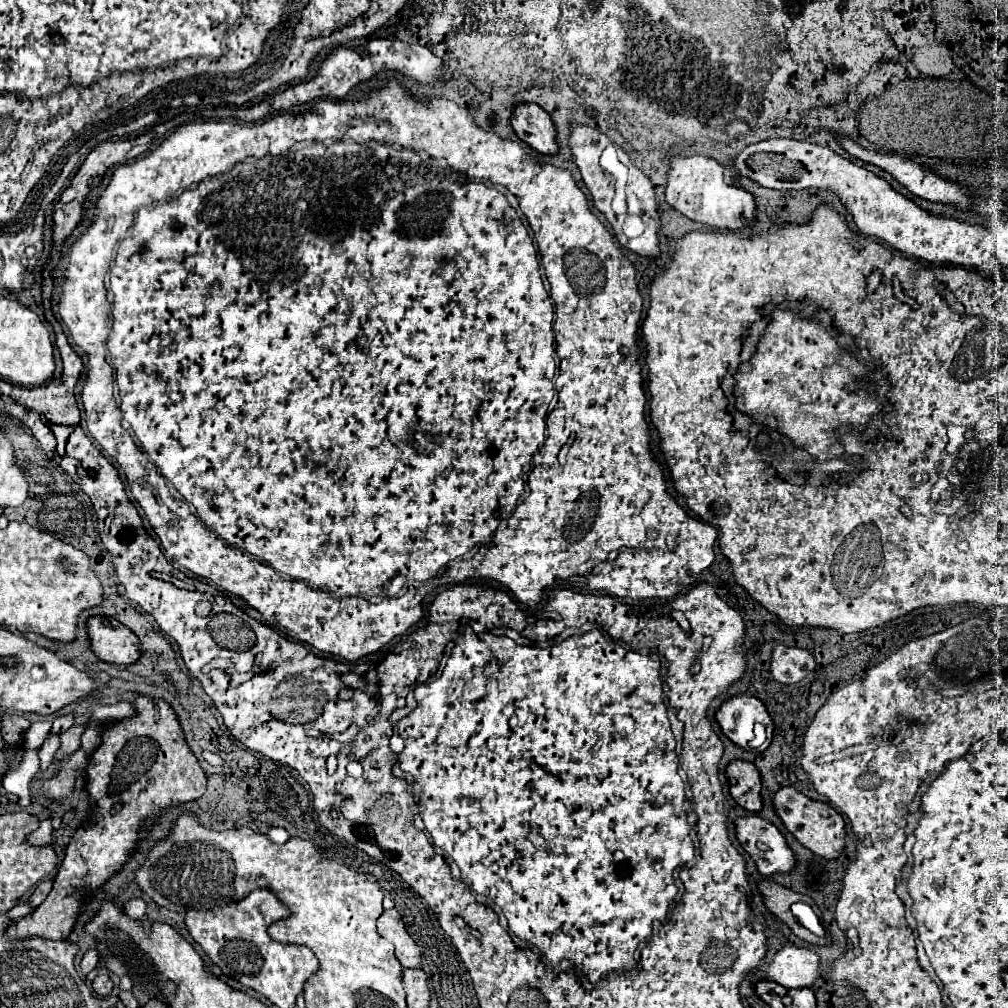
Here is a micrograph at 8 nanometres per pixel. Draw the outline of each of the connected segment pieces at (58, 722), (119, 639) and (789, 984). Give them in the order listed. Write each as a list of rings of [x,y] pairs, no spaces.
[[[59,716],[53,720],[53,726],[51,726],[51,734],[61,734],[65,730],[69,730],[73,726],[73,716]]]
[[[93,616],[87,622],[91,650],[99,660],[113,664],[135,664],[141,658],[139,638],[121,622],[105,616]]]
[[[781,946],[763,966],[769,980],[785,988],[803,988],[819,978],[819,956],[809,948]]]

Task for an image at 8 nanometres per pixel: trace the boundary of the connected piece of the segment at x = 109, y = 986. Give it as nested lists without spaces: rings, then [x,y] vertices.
[[[99,974],[99,976],[93,980],[93,990],[95,990],[95,994],[99,994],[99,996],[111,994],[111,992],[113,992],[113,982],[111,982],[111,978],[109,978],[107,974]]]

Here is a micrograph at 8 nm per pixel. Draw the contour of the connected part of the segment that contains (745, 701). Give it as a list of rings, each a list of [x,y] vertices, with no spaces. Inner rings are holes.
[[[731,696],[727,698],[715,712],[715,720],[721,726],[723,734],[737,744],[743,750],[749,750],[749,740],[753,738],[753,724],[761,722],[767,728],[767,740],[765,744],[759,748],[759,752],[763,752],[773,738],[773,722],[763,706],[761,700],[757,700],[755,696]]]

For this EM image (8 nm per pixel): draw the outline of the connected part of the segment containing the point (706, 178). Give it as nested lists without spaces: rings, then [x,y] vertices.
[[[673,156],[669,158],[669,174],[665,200],[671,208],[685,214],[689,220],[707,224],[717,230],[741,230],[753,222],[755,200],[743,188],[723,182],[723,166],[707,156]]]

